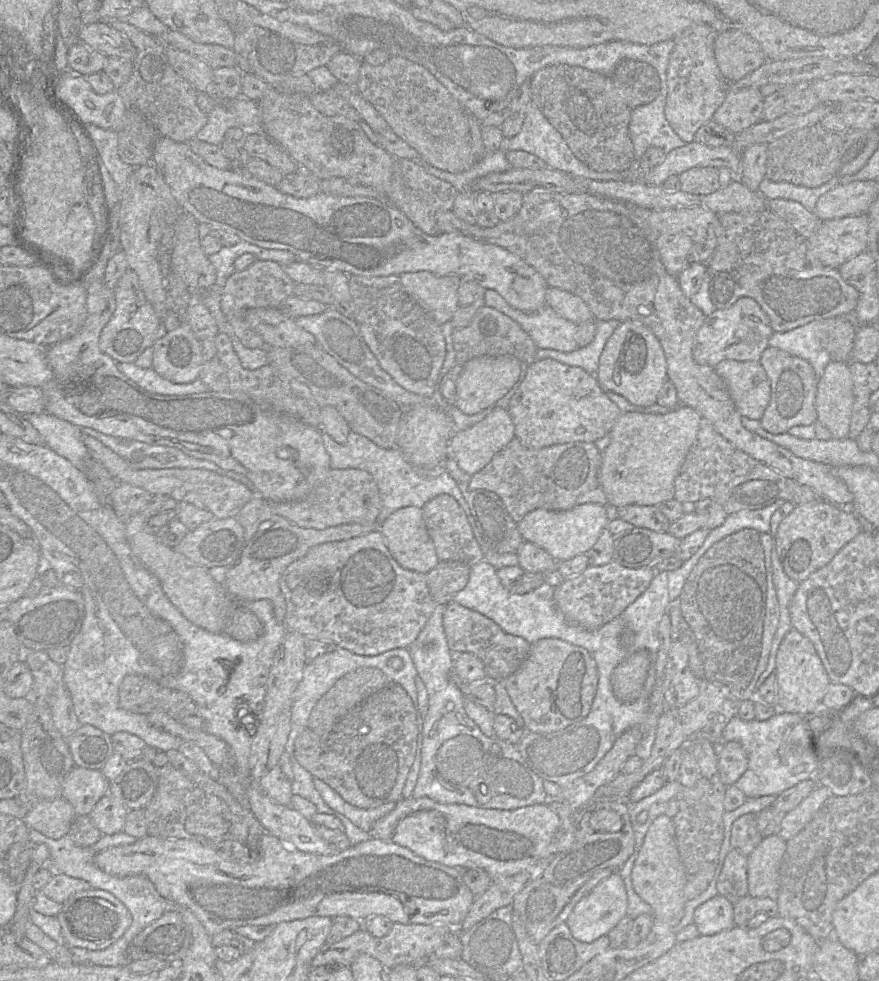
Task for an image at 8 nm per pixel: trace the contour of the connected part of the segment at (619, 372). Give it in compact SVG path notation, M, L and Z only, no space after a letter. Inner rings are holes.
M640 322L620 323L605 344L595 377L605 392L619 394L633 405L648 407L655 404L667 380L667 363L659 340Z

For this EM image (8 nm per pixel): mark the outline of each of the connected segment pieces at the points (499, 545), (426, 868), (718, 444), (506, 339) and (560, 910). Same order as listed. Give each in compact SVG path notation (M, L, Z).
M450 454L444 460L442 467L454 479L468 504L475 522L475 526L472 529L484 555L517 553L524 540L518 530L517 523L509 515L501 498L496 493L488 490L471 489L469 485L471 476L459 468L457 462Z
M264 832L259 840L259 858L251 863L232 860L216 845L198 840L145 836L133 844L107 848L96 854L93 862L112 876L146 876L164 899L192 911L210 937L226 929L247 925L275 926L312 916L348 916L365 921L382 915L393 923L458 927L475 900L464 883L463 870L426 860L406 847L378 838L352 845L335 855L319 855L294 850L279 838Z
M705 418L700 421L698 434L681 466L674 486L674 499L680 503L697 503L710 498L720 504L728 515L741 510L764 509L779 499L796 506L821 499L810 487L783 476L737 449Z
M488 306L481 307L467 327L454 329L452 344L455 351L455 365L445 375L442 383L439 384L439 392L442 394L442 400L451 407L456 405L458 377L464 365L471 359L482 356L510 355L526 364L537 361L535 360L535 356L538 348L530 336L515 321L502 312Z
M604 868L596 871L589 877L578 879L569 885L555 885L546 881L542 876L532 878L525 887L515 895L511 907L513 914L517 915L524 923L528 935L540 944L548 933L556 926L567 921L575 905L602 880L612 875L617 870Z

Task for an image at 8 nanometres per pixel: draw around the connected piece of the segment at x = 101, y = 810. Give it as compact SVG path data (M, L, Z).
M108 793L96 803L89 817L103 835L112 835L123 831L128 811L123 803Z

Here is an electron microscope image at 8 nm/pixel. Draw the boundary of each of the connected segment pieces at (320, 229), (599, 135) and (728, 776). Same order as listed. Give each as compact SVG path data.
M159 137L154 143L151 163L162 173L180 209L193 215L199 223L207 224L210 229L234 233L240 240L261 248L291 252L297 260L322 272L340 271L349 276L368 278L399 276L419 271L427 271L436 276L457 275L461 279L477 281L486 290L496 291L511 307L522 312L535 312L546 305L545 294L549 286L533 267L516 255L497 245L459 234L428 235L385 197L318 193L309 198L295 198L249 176L243 169L222 170L210 166L187 143L165 137Z
M624 59L610 76L580 66L552 65L531 77L531 100L561 134L583 164L597 172L622 172L635 160L629 134L631 112L653 101L660 92L655 69L641 61Z
M735 741L718 747L718 774L728 787L734 785L748 767L748 755L744 747Z

